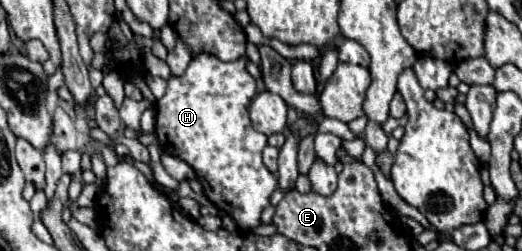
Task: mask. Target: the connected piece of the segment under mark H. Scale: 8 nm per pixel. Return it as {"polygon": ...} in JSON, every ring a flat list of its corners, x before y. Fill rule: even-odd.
{"polygon":[[204,50,198,52,182,76,172,76,168,80,166,94,158,100,154,134,158,136,160,148,164,152,186,160,194,168,206,198,216,208,230,214,240,228,250,230,260,224,260,212,268,206,268,198,278,188,278,184,276,184,276,176,262,162,266,136,256,132,250,124,248,104,256,94,256,80,248,74,246,64,248,64,248,56,242,56,234,62,222,62,210,52]]}

